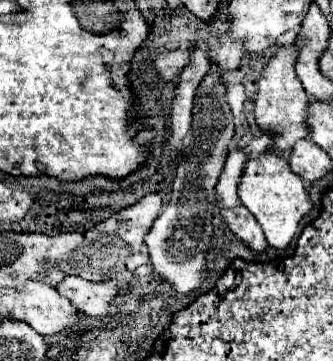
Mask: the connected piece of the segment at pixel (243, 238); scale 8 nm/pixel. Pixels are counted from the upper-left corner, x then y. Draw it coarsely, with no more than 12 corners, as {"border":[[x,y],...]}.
{"border":[[239,205],[221,209],[233,235],[251,251],[269,245],[257,219]]}

